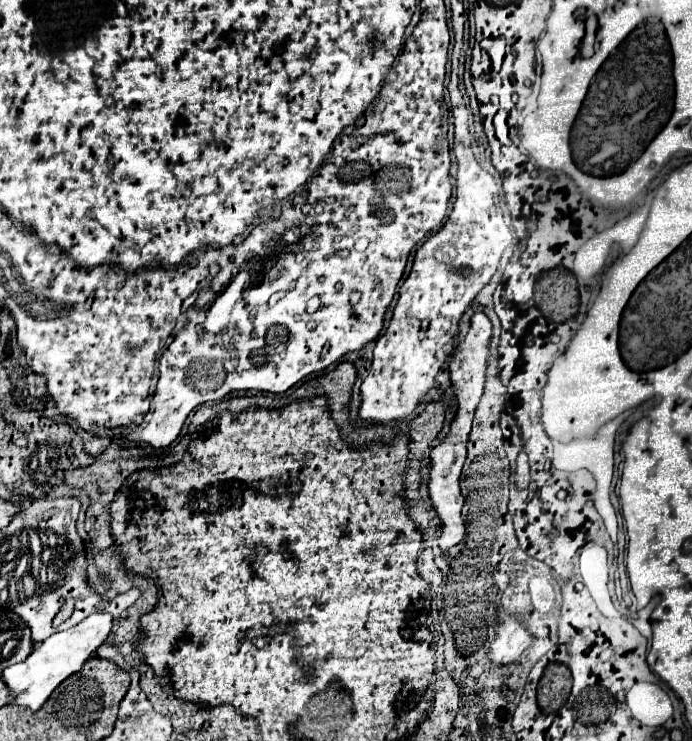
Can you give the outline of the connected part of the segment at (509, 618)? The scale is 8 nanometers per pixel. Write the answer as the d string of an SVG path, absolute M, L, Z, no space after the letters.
M499 611L497 617L497 639L489 649L489 657L499 665L507 665L519 659L519 655L531 645L531 637L517 617L505 611Z

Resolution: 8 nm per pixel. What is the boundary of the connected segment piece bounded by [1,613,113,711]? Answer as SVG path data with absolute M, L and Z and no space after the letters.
M93 613L87 619L83 619L79 625L67 631L59 631L47 637L43 643L37 643L25 661L7 667L1 679L9 687L9 693L13 695L11 705L25 707L29 711L39 711L41 705L53 693L53 689L71 673L77 673L83 667L83 663L95 653L95 649L107 639L111 631L111 621L113 617L109 613Z

